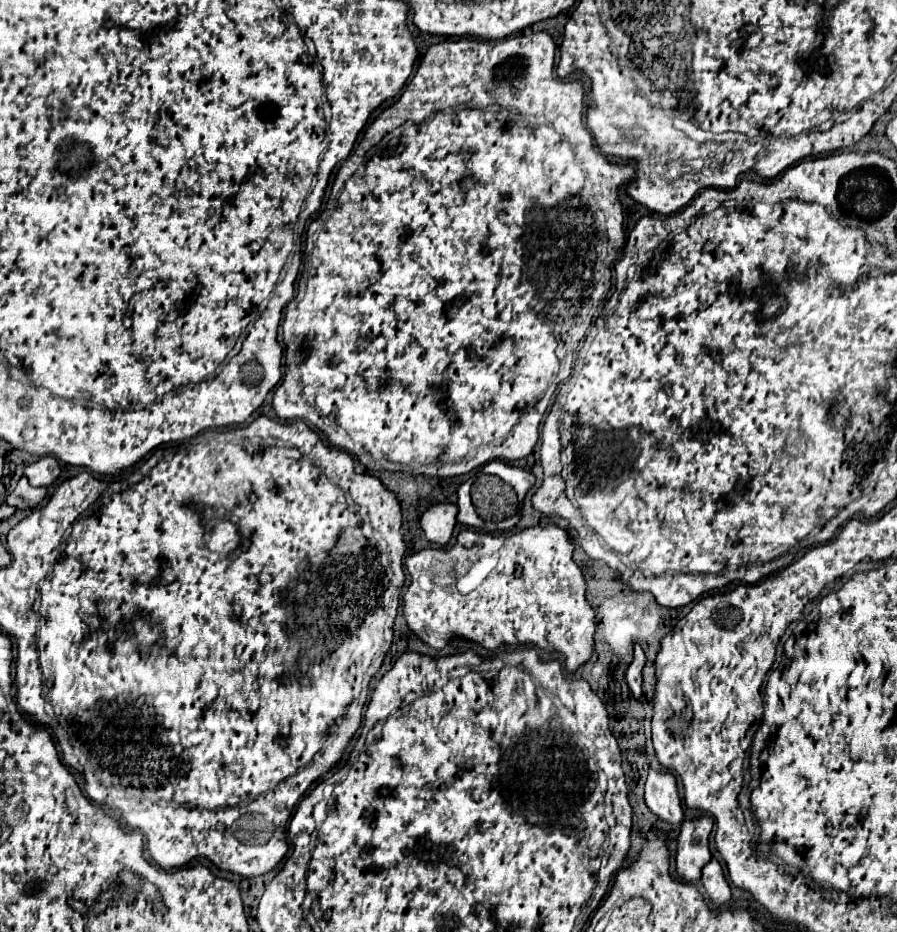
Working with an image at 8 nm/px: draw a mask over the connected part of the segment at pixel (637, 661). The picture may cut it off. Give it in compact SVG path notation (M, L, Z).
M636 645L636 649L634 649L634 659L632 659L632 663L630 663L628 671L626 671L628 687L630 687L630 691L634 693L636 699L642 697L642 667L644 667L644 663L646 663L646 655L644 655L642 647Z

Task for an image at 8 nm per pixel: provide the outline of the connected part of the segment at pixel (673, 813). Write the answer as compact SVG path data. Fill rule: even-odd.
M650 769L650 775L646 779L646 793L644 793L648 809L662 821L670 825L682 823L684 811L682 801L678 793L676 777L668 771L654 771Z

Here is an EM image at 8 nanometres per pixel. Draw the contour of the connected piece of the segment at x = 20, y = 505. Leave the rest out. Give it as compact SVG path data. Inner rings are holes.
M22 477L22 479L18 481L16 489L8 495L6 503L12 505L12 507L16 507L16 509L32 509L32 507L38 507L38 505L44 501L46 493L48 493L48 491L46 491L44 487L32 487L32 485L28 483L28 479Z

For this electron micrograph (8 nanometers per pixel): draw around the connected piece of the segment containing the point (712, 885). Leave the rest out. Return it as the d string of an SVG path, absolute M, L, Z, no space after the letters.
M712 859L704 867L704 871L702 871L702 885L706 887L706 893L708 893L710 901L716 907L722 907L722 905L726 905L726 903L732 901L732 889L730 889L730 885L726 881L724 869L718 863L718 859Z

